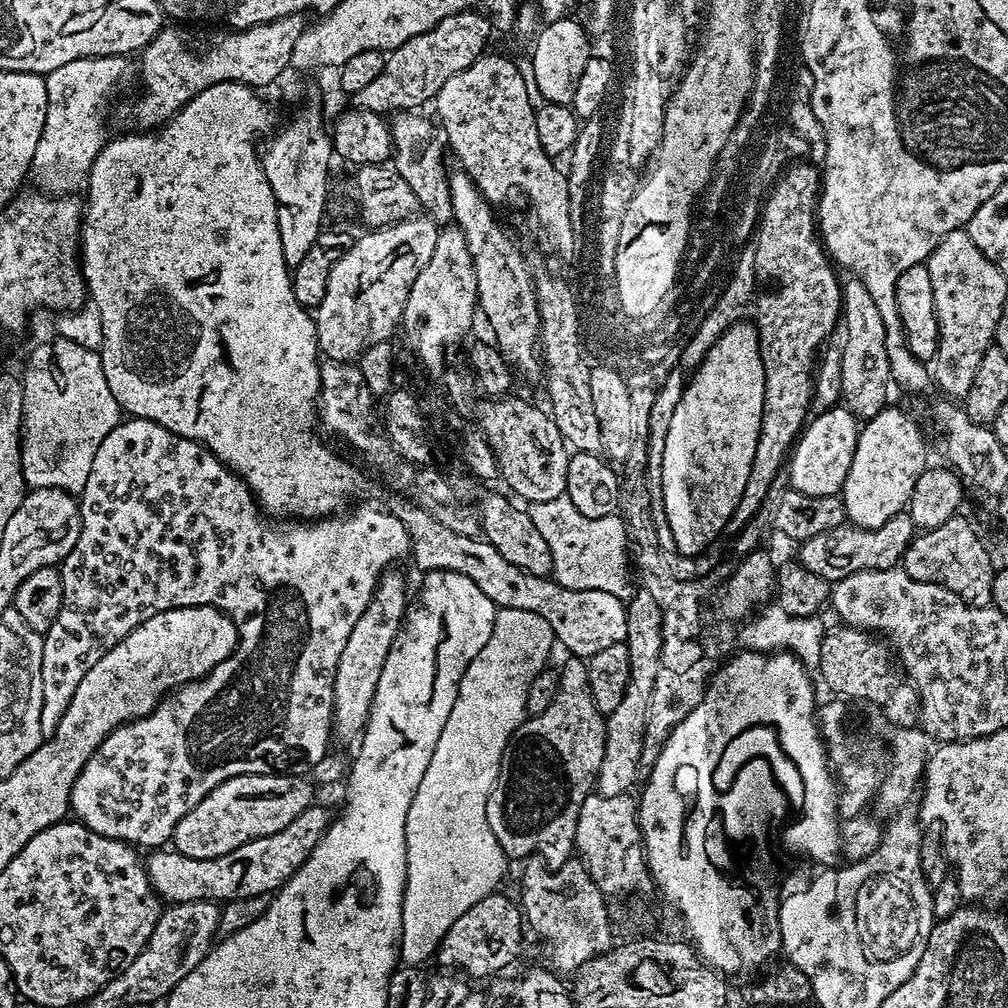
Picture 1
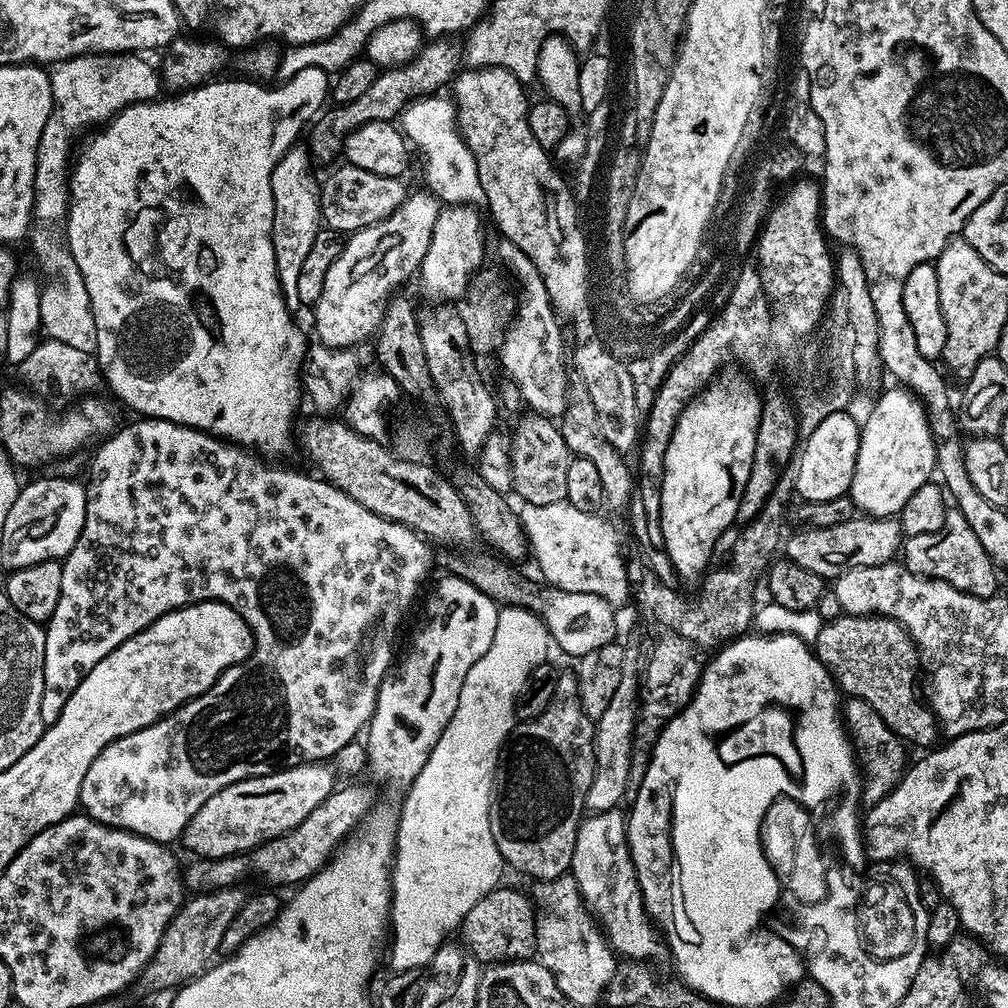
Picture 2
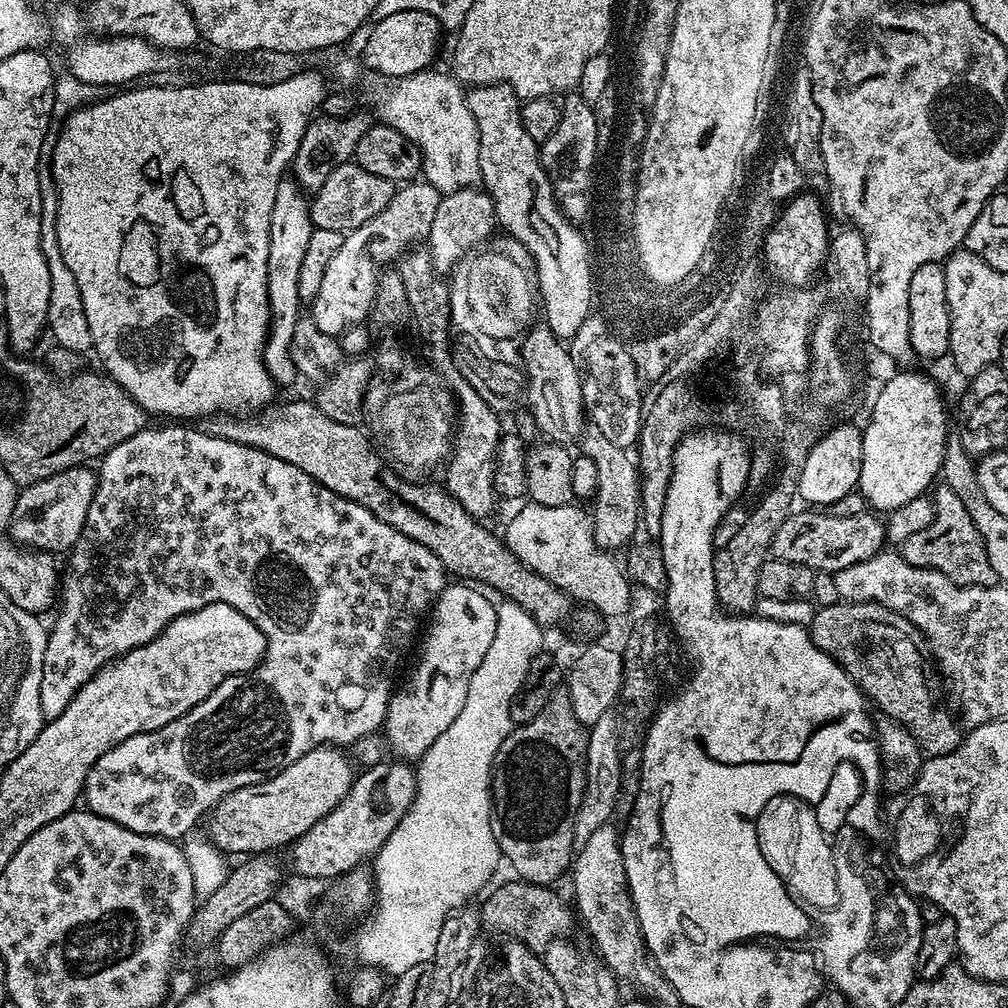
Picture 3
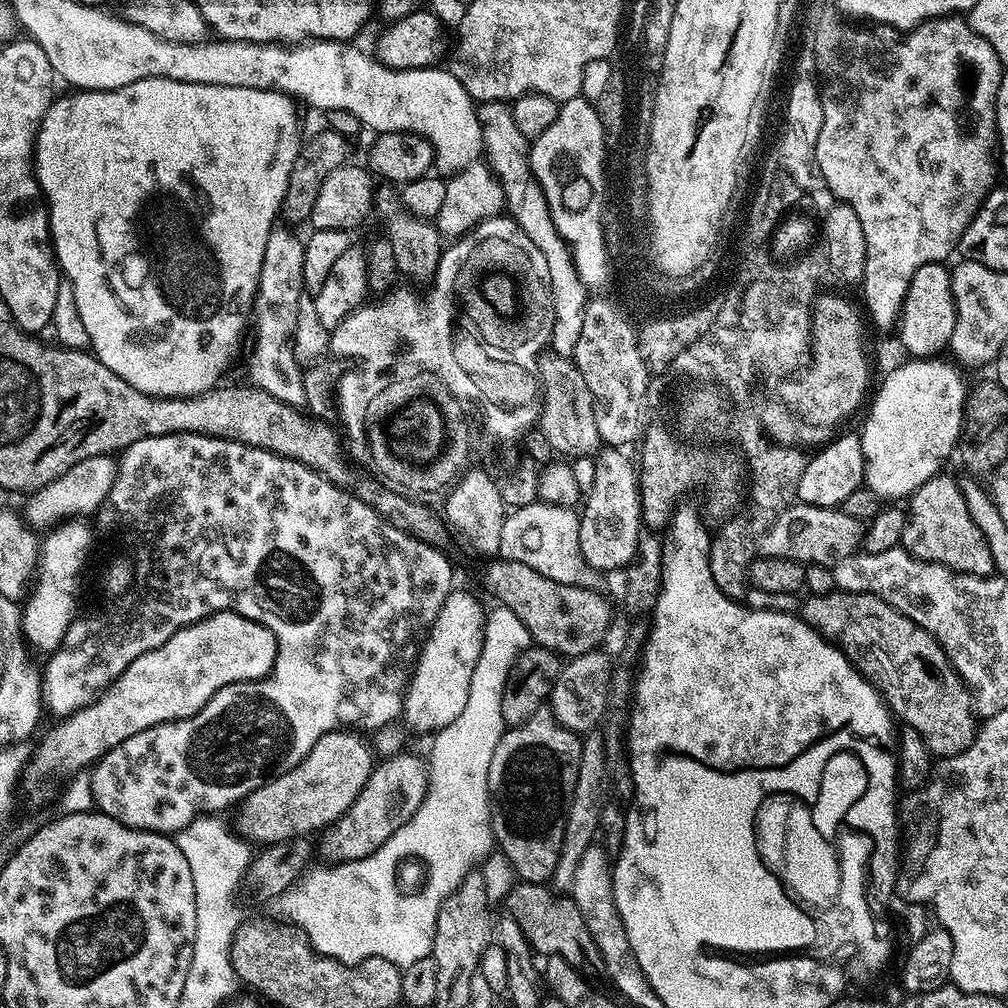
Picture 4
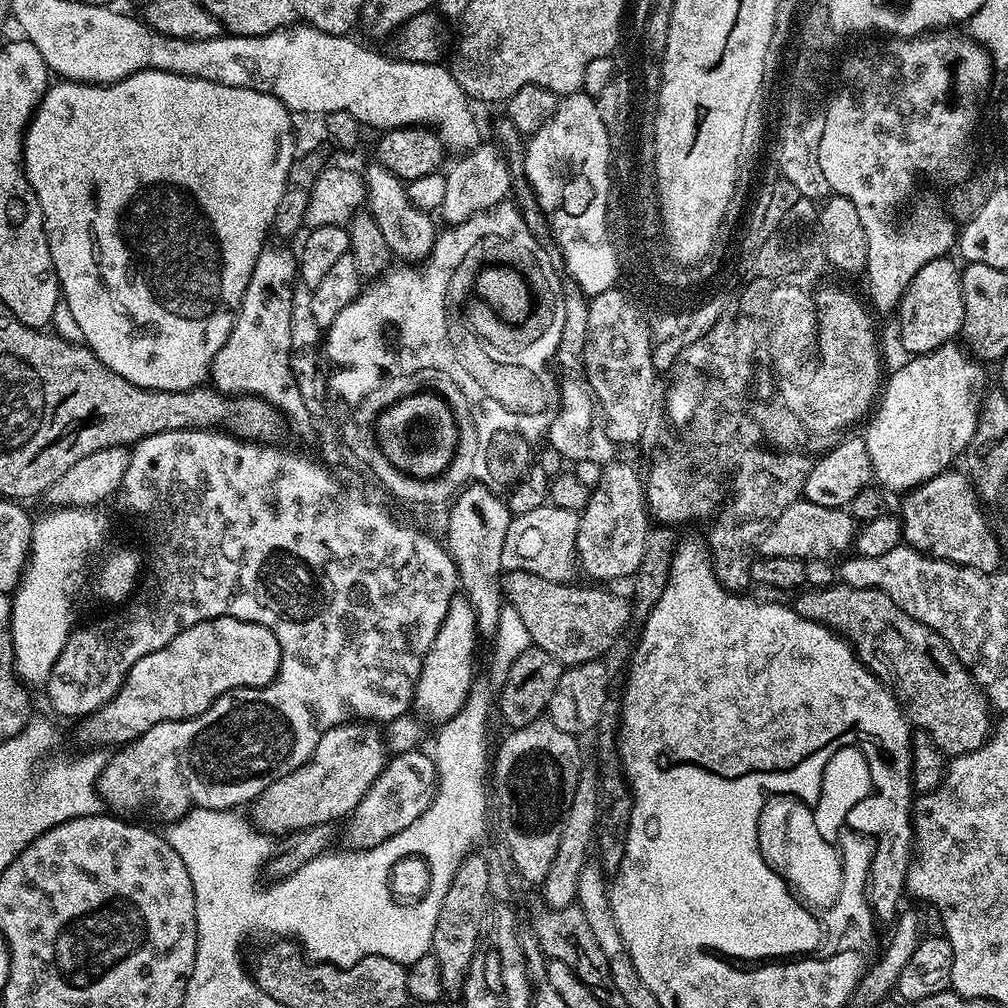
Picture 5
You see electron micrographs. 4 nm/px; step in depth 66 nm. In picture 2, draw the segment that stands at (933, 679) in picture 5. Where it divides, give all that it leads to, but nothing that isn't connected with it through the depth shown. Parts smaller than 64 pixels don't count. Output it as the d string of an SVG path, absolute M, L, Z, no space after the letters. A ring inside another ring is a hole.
M843 614L836 620L827 621L822 630L818 630L814 651L841 693L865 699L901 740L909 745L917 744L920 750L931 749L937 743L936 716L916 677L916 671L919 673L922 668L920 653L898 621L885 616Z

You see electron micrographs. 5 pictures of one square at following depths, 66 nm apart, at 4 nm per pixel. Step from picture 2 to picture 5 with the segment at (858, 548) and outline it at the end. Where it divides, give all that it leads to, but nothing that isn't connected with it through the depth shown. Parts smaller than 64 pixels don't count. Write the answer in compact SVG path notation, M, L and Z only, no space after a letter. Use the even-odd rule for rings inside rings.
M797 498L765 530L759 539L758 552L761 556L785 556L803 561L822 559L832 562L835 561L835 556L843 557L853 547L857 531L857 522L844 508L818 506L809 500Z

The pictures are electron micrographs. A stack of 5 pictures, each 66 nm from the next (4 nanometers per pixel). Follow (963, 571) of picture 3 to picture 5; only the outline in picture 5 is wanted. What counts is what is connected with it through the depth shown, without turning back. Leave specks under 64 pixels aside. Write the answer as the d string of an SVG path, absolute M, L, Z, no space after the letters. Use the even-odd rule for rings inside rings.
M963 471L939 472L934 478L911 489L903 500L904 505L898 509L898 515L904 526L902 540L907 547L979 572L994 572L1001 567L1002 546L997 533L992 533L988 526L979 508L978 497Z

